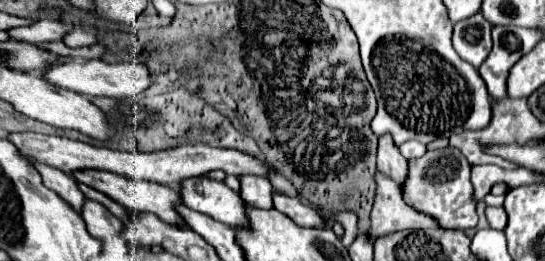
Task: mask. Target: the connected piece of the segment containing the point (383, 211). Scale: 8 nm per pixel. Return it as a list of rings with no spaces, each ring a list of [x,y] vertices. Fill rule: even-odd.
[[[377,172],[377,196],[371,212],[371,236],[381,236],[395,230],[407,230],[407,228],[441,228],[439,222],[423,212],[417,212],[401,198],[401,188],[387,180],[381,172]]]

